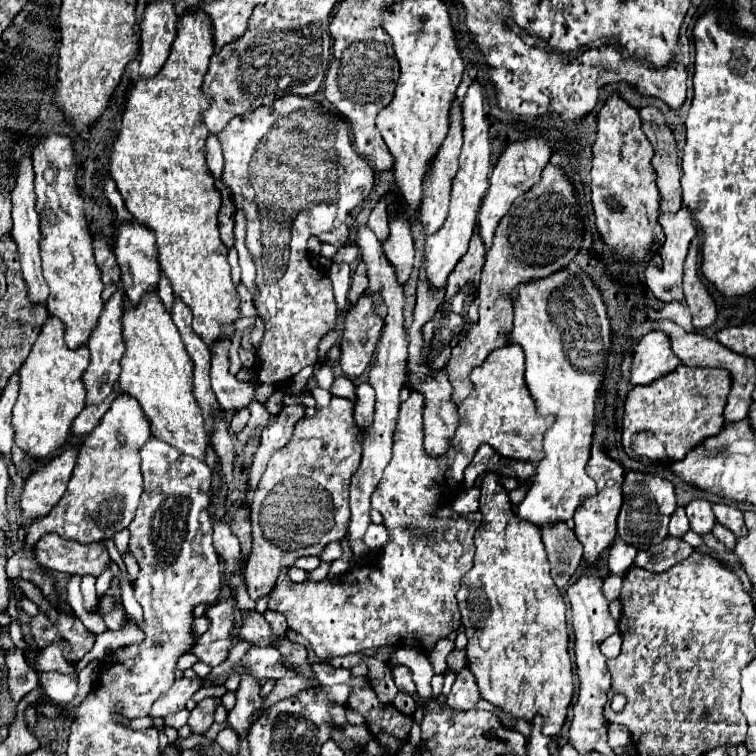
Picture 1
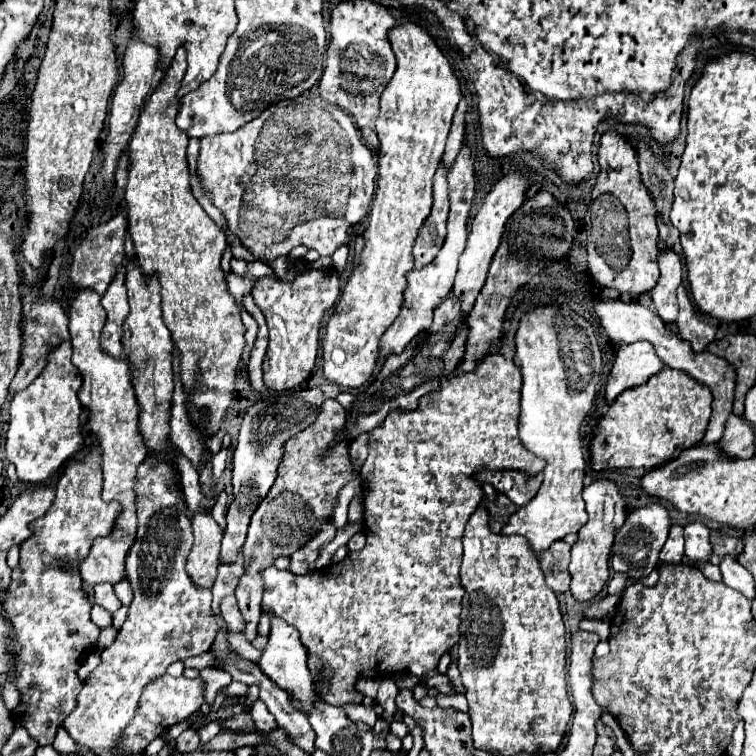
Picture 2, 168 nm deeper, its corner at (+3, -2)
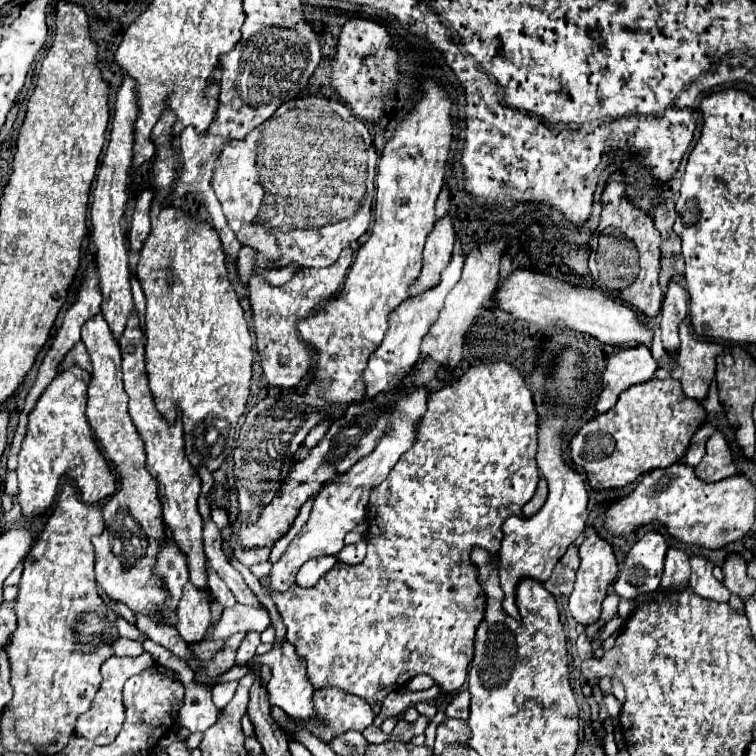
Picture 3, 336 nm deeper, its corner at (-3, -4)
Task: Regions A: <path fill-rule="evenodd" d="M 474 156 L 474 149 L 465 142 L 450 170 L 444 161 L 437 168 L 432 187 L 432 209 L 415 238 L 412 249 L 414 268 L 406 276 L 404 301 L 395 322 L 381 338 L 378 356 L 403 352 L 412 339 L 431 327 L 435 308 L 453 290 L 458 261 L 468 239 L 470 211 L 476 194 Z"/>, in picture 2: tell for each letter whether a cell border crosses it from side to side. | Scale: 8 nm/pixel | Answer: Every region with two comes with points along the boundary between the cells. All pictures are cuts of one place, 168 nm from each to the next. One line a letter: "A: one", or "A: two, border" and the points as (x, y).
A: two, border (448, 170), (446, 180), (449, 207), (445, 236), (434, 257), (426, 265), (414, 268)

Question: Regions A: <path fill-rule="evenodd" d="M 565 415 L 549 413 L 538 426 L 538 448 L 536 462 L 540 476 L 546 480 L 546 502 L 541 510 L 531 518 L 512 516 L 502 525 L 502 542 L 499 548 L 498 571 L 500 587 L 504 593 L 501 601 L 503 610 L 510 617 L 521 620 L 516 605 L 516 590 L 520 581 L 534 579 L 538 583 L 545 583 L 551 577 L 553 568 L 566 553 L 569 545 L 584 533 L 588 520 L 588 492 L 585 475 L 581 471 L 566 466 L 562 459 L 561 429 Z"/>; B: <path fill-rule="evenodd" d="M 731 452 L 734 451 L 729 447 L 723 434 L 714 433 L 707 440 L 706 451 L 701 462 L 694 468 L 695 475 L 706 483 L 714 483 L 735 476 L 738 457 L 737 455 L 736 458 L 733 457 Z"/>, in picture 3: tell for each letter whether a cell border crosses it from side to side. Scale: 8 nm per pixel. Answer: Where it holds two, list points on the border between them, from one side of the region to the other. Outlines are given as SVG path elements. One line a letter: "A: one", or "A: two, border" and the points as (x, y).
A: one
B: one

